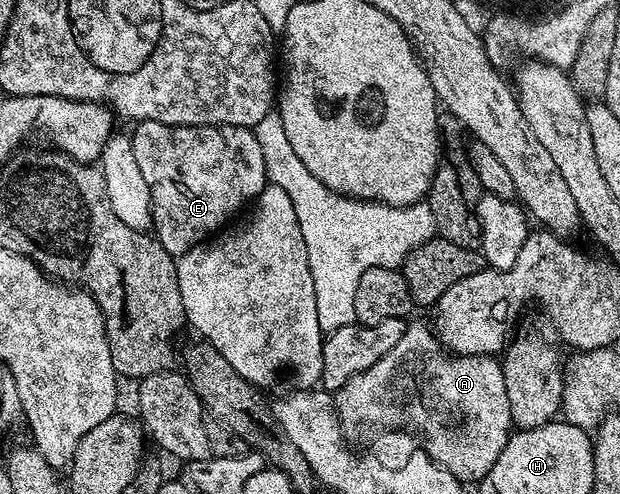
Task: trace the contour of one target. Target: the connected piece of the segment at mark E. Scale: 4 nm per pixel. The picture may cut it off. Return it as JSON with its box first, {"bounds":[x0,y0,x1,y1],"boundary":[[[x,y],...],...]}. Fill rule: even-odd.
{"bounds":[130,120,269,256],"boundary":[[[140,120],[134,128],[135,132],[130,133],[131,145],[141,178],[145,178],[145,186],[149,186],[153,235],[171,256],[184,256],[193,246],[216,235],[242,204],[250,205],[269,183],[261,145],[250,128],[224,124],[177,126],[152,120]]]}

